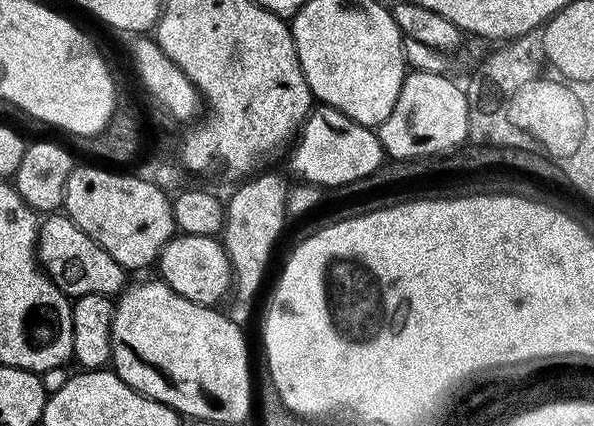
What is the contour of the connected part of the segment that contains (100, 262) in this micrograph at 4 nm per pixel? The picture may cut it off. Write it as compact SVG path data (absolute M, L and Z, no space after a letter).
M56 211L42 218L39 226L39 243L37 246L39 263L51 282L68 298L81 295L105 295L111 297L124 288L125 270L101 248L97 241L89 239L81 227L72 223L70 217Z

